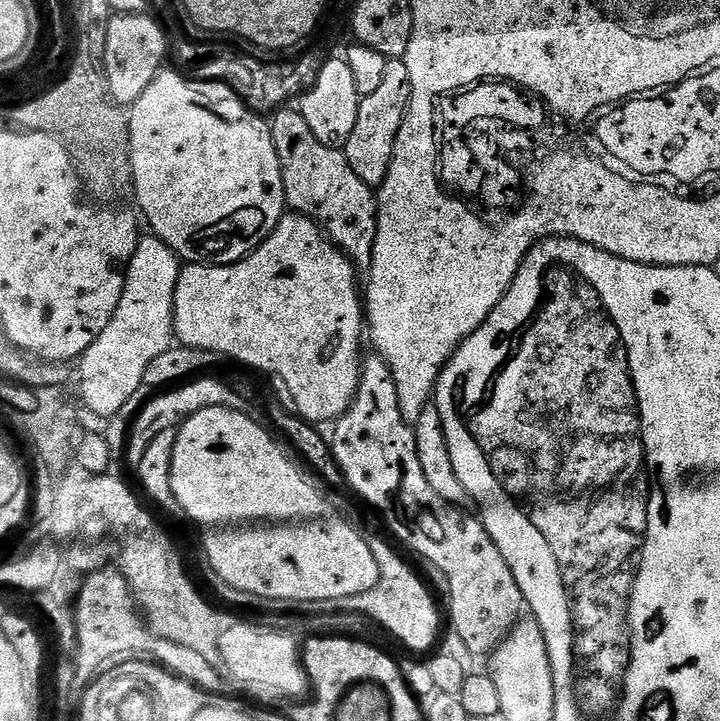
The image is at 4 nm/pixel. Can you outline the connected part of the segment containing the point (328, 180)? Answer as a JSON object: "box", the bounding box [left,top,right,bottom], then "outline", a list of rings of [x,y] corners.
{"box":[271,106,377,265],"outline":[[[284,106],[271,117],[272,140],[280,155],[280,173],[284,198],[293,213],[311,216],[353,265],[372,263],[372,247],[376,241],[377,197],[366,182],[354,174],[343,151],[322,146],[306,126],[306,118],[295,107]]]}

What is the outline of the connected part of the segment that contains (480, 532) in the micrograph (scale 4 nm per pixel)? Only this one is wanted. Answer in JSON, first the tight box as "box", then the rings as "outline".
{"box":[330,354,526,656],"outline":[[[372,354],[372,357],[365,359],[362,364],[362,371],[360,374],[360,389],[356,391],[356,398],[352,401],[352,405],[348,407],[348,411],[344,413],[343,416],[340,417],[339,420],[335,421],[334,428],[336,430],[333,432],[332,436],[330,434],[330,443],[332,445],[332,453],[334,454],[334,458],[336,459],[336,465],[340,467],[340,473],[344,475],[344,479],[346,481],[347,487],[350,489],[353,488],[354,491],[357,492],[358,495],[361,496],[362,499],[365,500],[368,504],[373,504],[374,507],[377,508],[377,513],[384,513],[384,512],[396,512],[396,516],[401,516],[401,520],[404,520],[404,524],[408,524],[408,528],[404,528],[404,532],[408,532],[408,536],[412,536],[412,532],[416,532],[416,544],[424,544],[424,528],[428,528],[428,524],[432,524],[432,528],[428,528],[428,532],[432,532],[432,544],[436,544],[436,548],[432,548],[432,552],[428,552],[428,556],[432,556],[432,568],[435,568],[438,564],[440,564],[440,567],[435,570],[437,573],[439,573],[440,576],[444,575],[446,572],[452,572],[452,583],[446,586],[446,593],[448,593],[448,612],[446,608],[446,616],[448,619],[448,616],[450,619],[452,619],[451,627],[456,630],[461,630],[462,634],[464,635],[464,640],[469,646],[471,650],[474,651],[474,653],[478,656],[482,656],[485,654],[490,654],[499,643],[503,640],[503,638],[508,635],[510,629],[518,622],[520,615],[522,612],[525,611],[526,605],[524,602],[523,594],[520,592],[518,586],[515,584],[515,576],[513,576],[511,572],[511,568],[507,566],[506,559],[502,558],[502,554],[499,553],[498,546],[496,545],[496,540],[494,540],[491,536],[491,534],[488,532],[488,529],[482,525],[481,521],[477,519],[475,515],[467,515],[465,516],[465,513],[460,512],[457,510],[457,508],[451,508],[449,504],[446,502],[442,502],[442,498],[438,498],[438,494],[434,494],[434,490],[430,490],[430,484],[426,482],[426,476],[422,474],[422,462],[418,462],[418,454],[416,453],[416,434],[413,430],[413,427],[408,425],[399,425],[399,416],[397,416],[396,408],[400,405],[398,402],[398,390],[396,389],[396,383],[394,382],[394,378],[392,377],[392,372],[388,369],[388,364],[386,361],[380,359],[379,355]]]}

